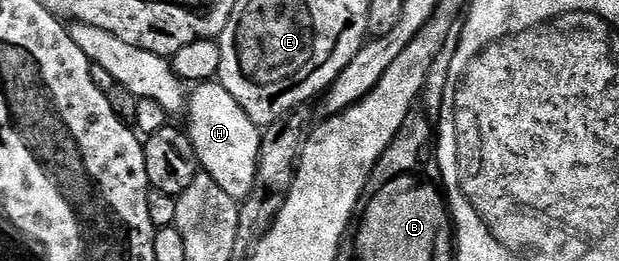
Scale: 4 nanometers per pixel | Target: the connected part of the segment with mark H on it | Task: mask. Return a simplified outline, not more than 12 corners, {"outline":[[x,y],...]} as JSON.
{"outline":[[217,80],[192,87],[200,169],[242,200],[261,130]]}

